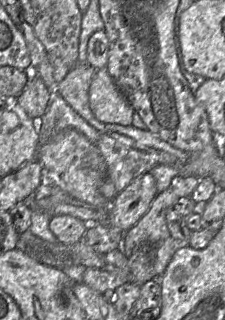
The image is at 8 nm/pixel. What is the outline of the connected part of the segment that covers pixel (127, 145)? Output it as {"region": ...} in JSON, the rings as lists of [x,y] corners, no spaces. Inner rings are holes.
{"region":[[[101,133],[95,142],[107,165],[107,177],[122,192],[139,175],[157,165],[183,167],[175,156],[157,150],[118,133]]]}

